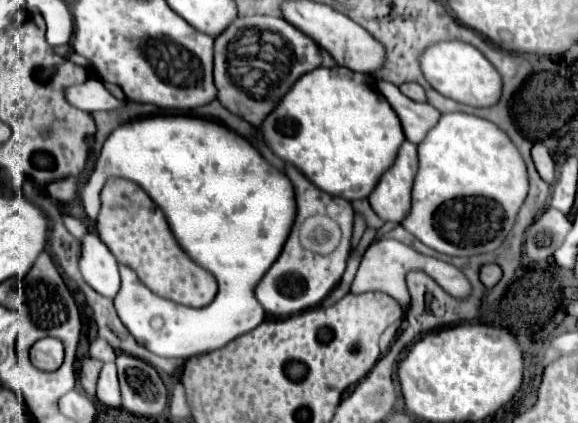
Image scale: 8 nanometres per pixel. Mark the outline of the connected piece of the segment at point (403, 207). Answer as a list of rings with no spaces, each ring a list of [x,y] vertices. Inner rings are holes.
[[[404,140],[394,164],[382,174],[380,182],[368,196],[372,210],[386,222],[400,222],[410,210],[412,182],[418,170],[416,144]]]

